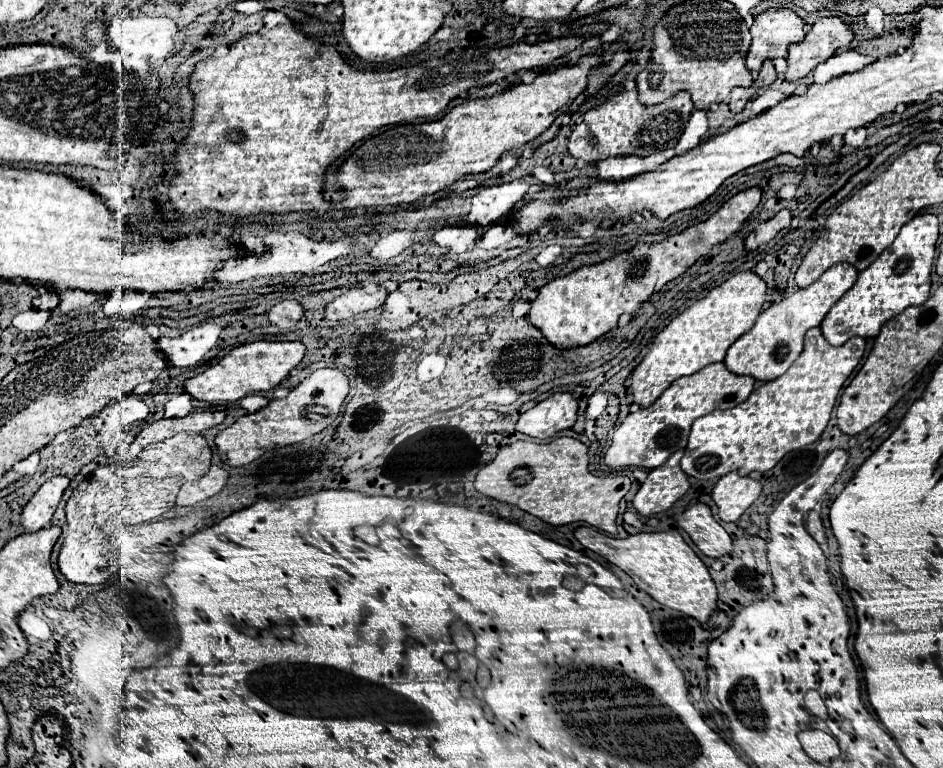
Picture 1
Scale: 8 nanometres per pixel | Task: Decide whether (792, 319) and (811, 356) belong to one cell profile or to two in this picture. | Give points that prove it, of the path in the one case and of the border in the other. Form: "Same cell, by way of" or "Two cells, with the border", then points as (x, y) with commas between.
Two cells, with the border (764, 383), (773, 381), (775, 378), (785, 374), (793, 365), (793, 362), (801, 355), (806, 333), (811, 328), (820, 327)

